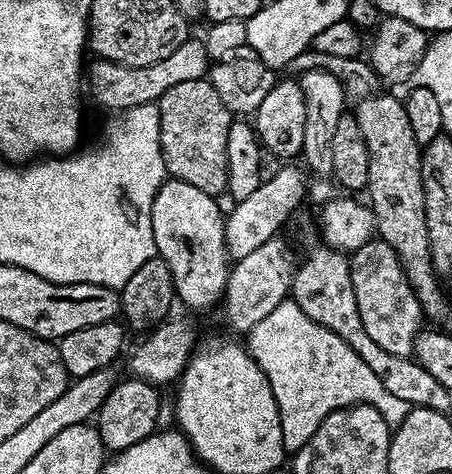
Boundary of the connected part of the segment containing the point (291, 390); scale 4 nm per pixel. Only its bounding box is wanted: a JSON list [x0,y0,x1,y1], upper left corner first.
[245,299,413,451]

